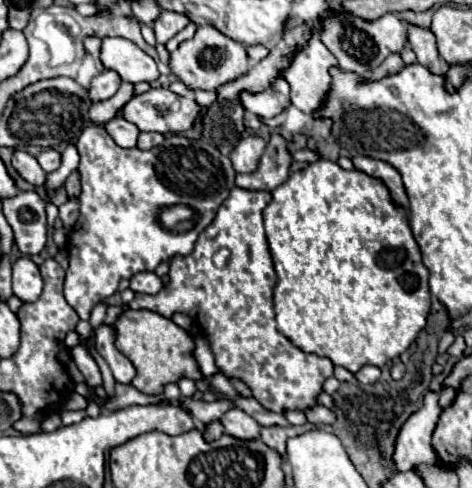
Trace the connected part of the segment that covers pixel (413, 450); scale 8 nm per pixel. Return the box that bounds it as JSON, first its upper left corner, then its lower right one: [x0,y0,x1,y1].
[394,392,442,472]

